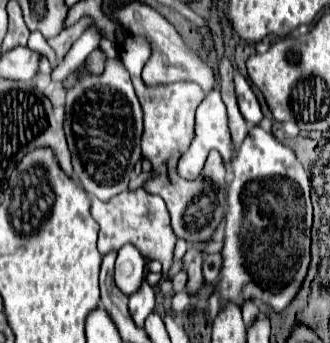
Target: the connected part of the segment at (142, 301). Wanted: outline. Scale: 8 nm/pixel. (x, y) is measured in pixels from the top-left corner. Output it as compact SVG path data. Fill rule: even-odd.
M144 268L144 280L140 284L140 288L130 294L130 314L132 314L132 320L138 324L138 326L144 326L144 320L150 312L154 312L154 304L156 304L156 292L154 288L146 282L146 276L148 276L148 268Z

